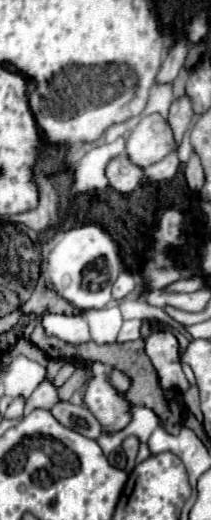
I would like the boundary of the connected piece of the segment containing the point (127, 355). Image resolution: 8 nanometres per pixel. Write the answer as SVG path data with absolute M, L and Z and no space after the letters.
M37 327L31 335L31 341L47 353L49 359L79 359L79 361L85 361L85 363L103 363L107 367L113 367L113 369L119 369L123 371L129 379L131 379L131 387L129 391L125 393L127 401L131 405L143 405L143 407L149 407L159 419L161 419L161 425L165 427L167 433L175 435L181 431L181 423L183 423L183 403L181 403L181 395L175 393L175 411L171 411L171 399L169 399L169 393L159 385L159 379L157 379L157 373L155 373L155 367L151 365L151 359L145 355L145 349L143 349L143 357L141 357L141 347L145 345L143 339L137 339L137 341L129 341L129 343L113 343L113 345L97 345L93 341L89 341L87 345L79 345L79 349L75 349L73 345L63 345L63 341L55 341L55 337L45 337L43 329Z

